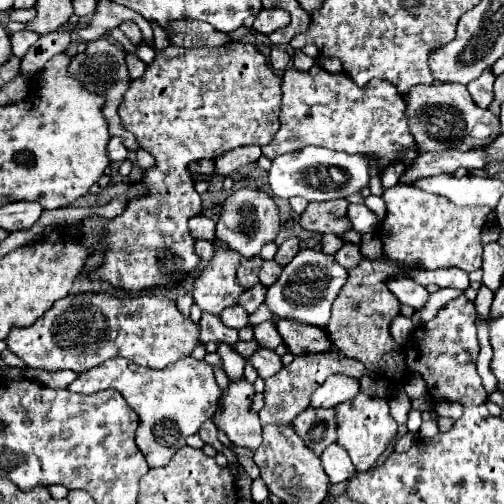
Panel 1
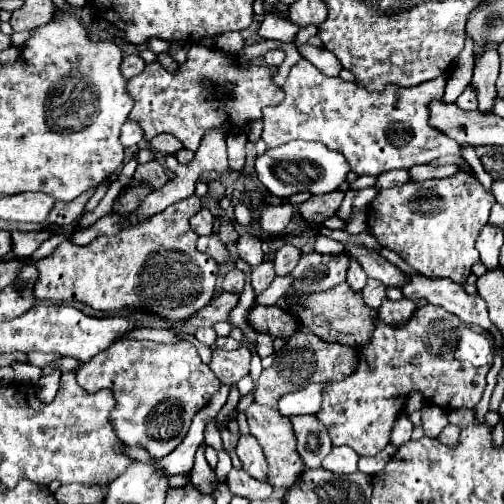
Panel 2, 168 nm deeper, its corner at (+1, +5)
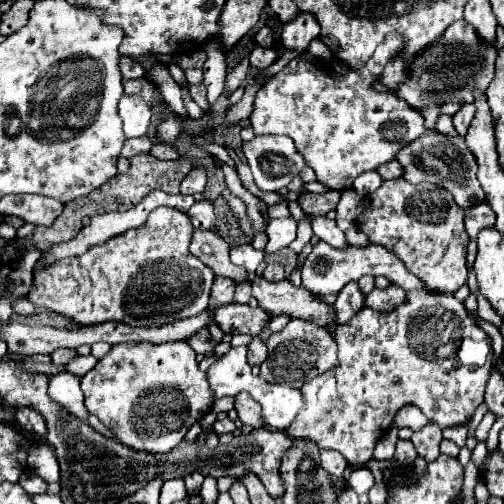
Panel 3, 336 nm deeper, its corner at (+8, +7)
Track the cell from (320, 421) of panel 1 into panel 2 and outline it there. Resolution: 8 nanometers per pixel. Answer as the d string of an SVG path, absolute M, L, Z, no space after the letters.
M299 415L291 419L293 435L297 439L297 453L305 467L317 469L321 461L331 453L331 439L327 429L315 421L315 415Z

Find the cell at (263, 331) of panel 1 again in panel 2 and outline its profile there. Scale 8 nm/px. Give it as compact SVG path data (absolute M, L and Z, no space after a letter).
M257 335L257 355L263 359L273 353L273 337L271 335Z

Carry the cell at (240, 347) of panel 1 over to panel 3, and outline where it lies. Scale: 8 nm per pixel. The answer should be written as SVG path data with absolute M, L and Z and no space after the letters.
M202 329L202 331L198 331L196 335L192 335L192 337L188 339L188 343L190 343L190 347L192 347L196 353L202 353L202 355L212 353L214 347L218 345L216 341L212 341L212 335L208 333L208 329Z

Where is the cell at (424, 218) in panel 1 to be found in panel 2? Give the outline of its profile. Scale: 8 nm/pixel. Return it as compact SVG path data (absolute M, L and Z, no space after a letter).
M455 173L447 179L405 183L403 187L377 193L369 205L369 231L383 247L395 251L417 273L447 277L463 285L471 273L471 265L479 259L475 239L487 223L493 203L495 197L467 173Z

